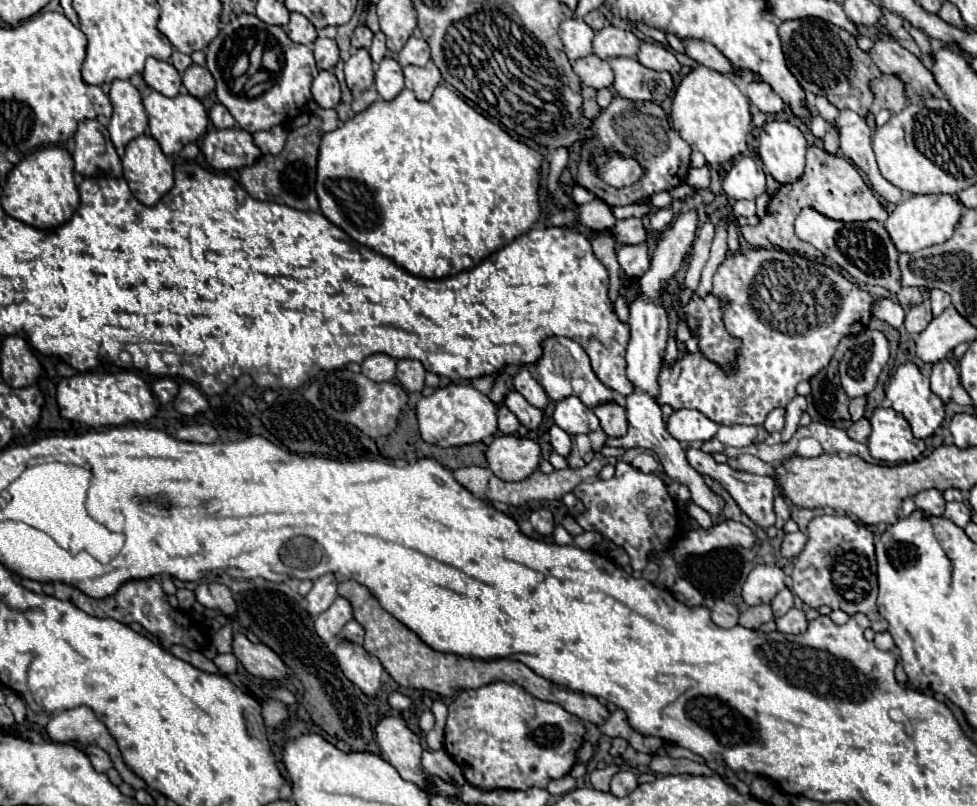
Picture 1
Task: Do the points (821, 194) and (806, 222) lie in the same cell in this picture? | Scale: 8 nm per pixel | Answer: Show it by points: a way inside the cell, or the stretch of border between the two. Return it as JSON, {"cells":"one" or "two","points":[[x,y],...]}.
{"cells":"two","points":[[807,242],[797,237],[794,228],[796,218],[802,210],[811,208],[822,214],[822,216],[831,219]]}

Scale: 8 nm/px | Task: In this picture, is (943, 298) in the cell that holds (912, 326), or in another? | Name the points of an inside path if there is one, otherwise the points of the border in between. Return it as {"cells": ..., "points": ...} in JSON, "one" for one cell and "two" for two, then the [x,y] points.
{"cells":"two","points":[[930,291],[931,313],[933,318]]}

